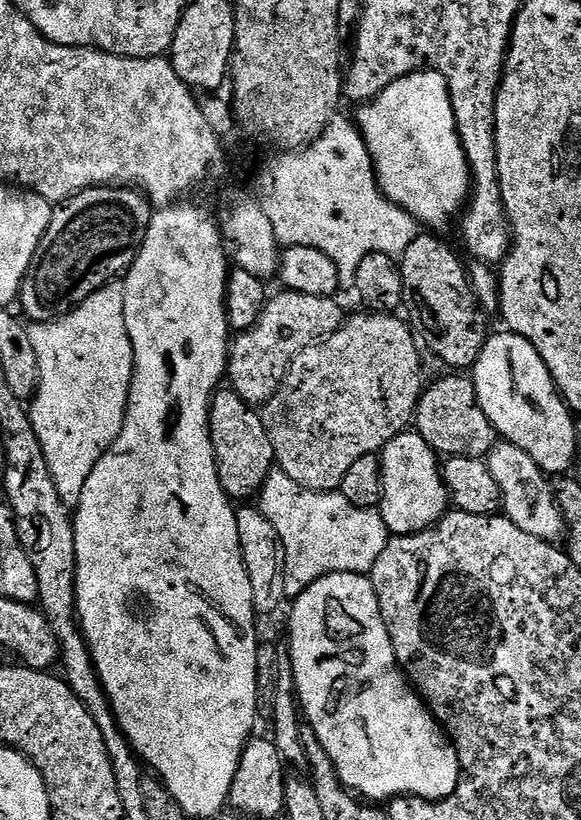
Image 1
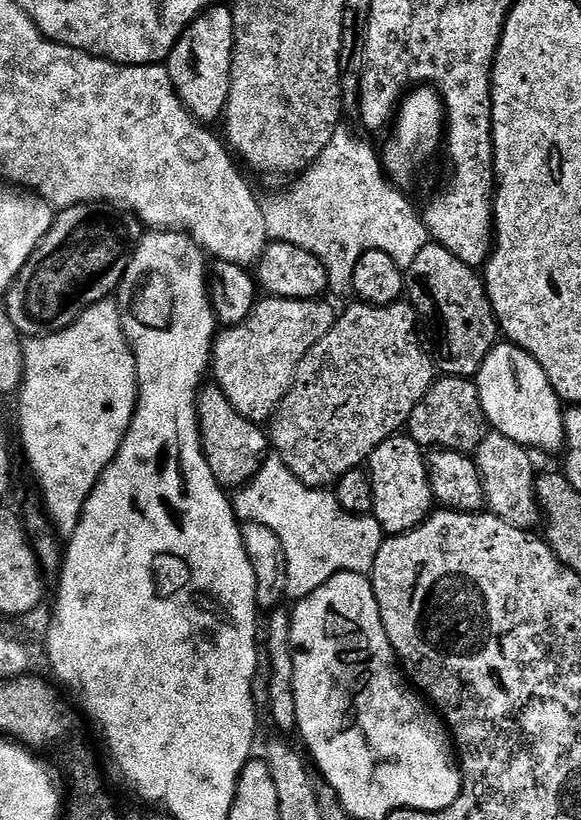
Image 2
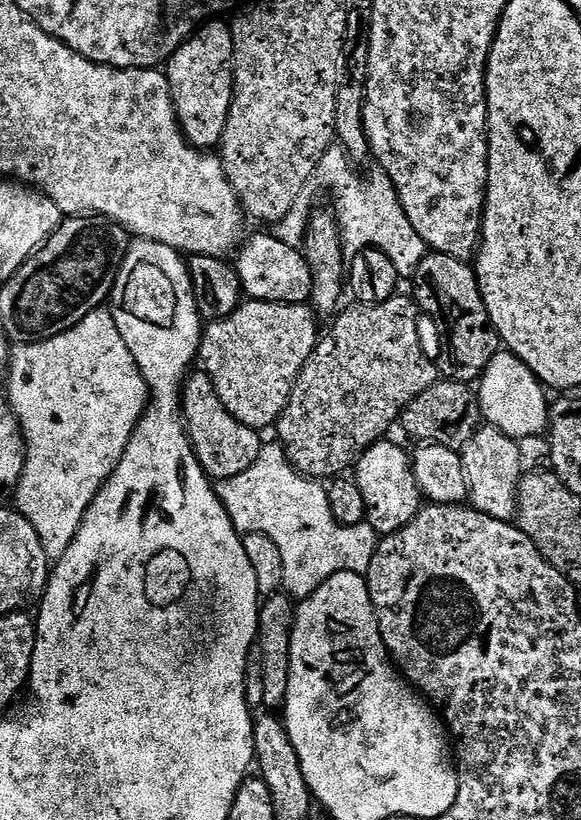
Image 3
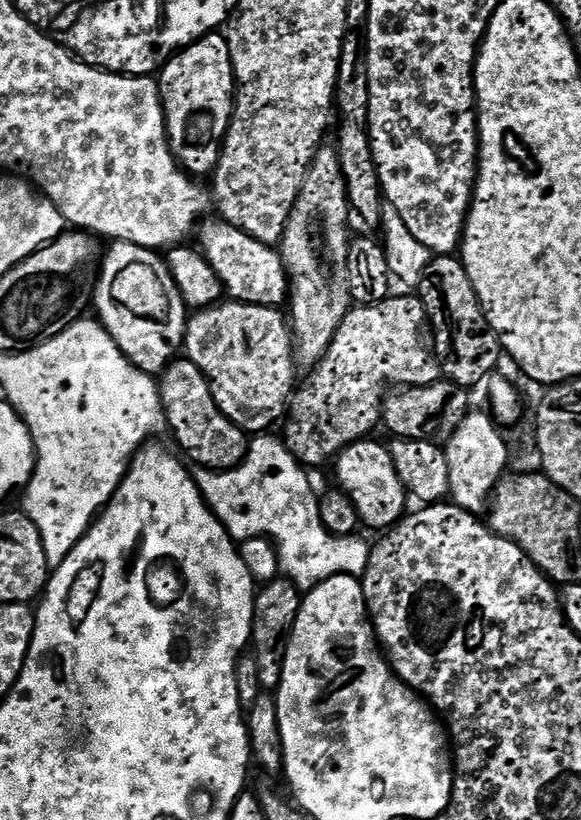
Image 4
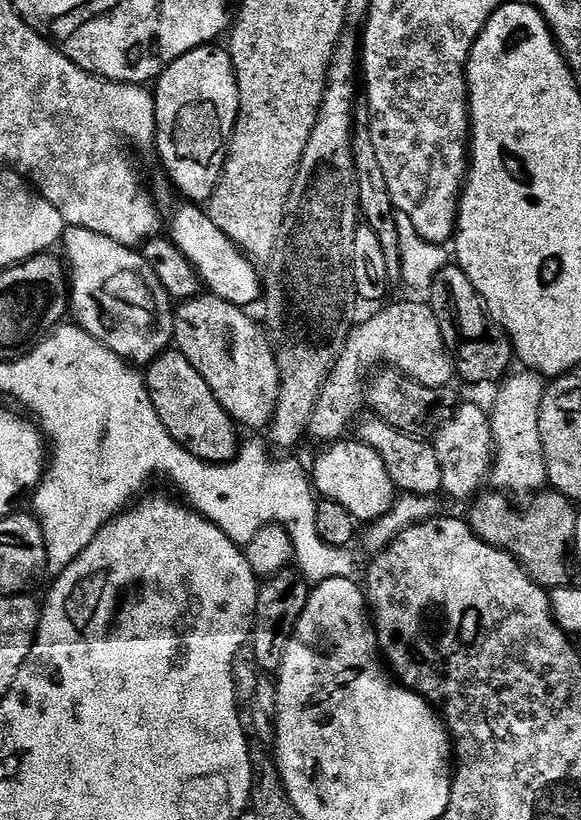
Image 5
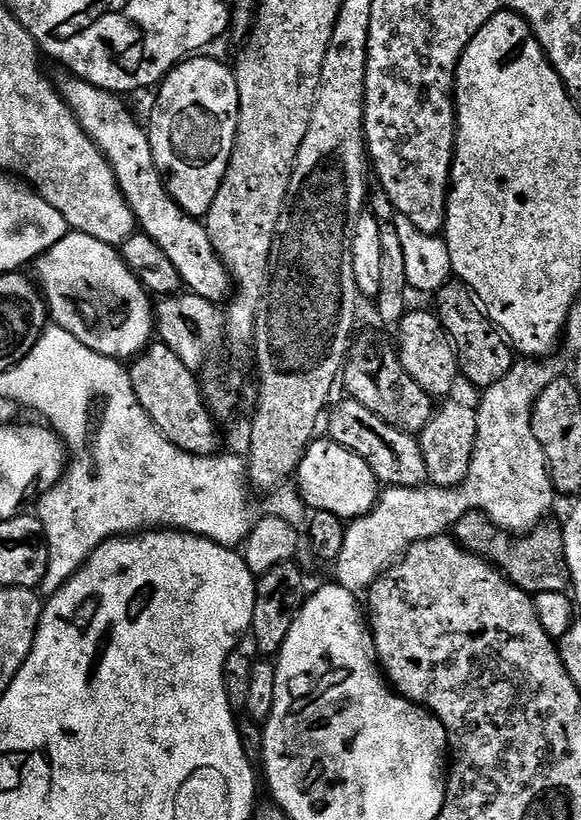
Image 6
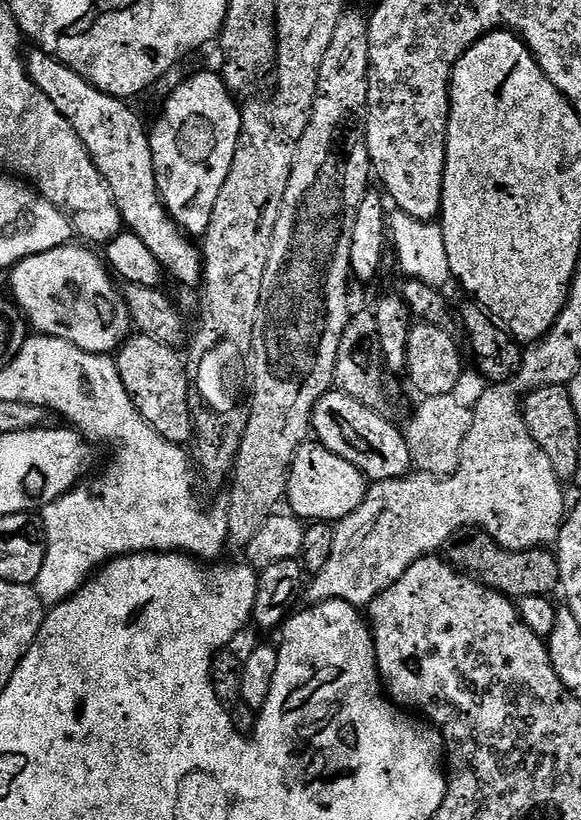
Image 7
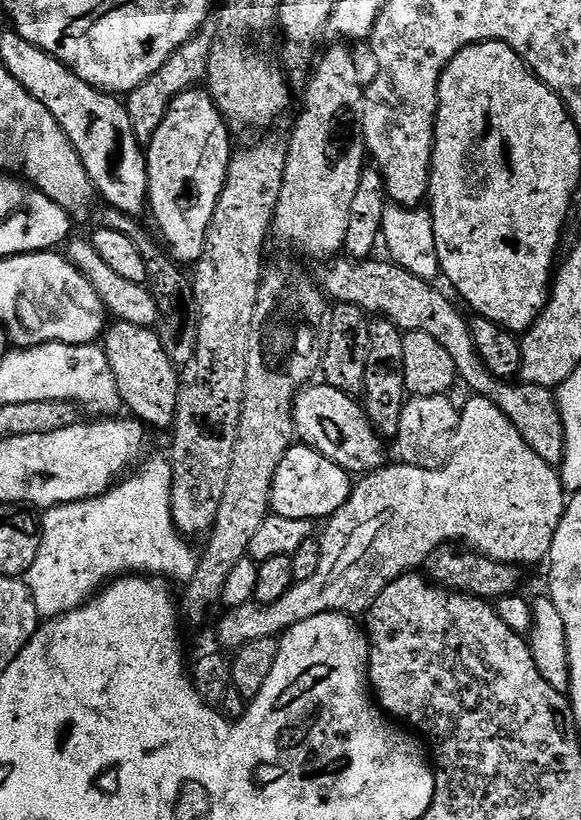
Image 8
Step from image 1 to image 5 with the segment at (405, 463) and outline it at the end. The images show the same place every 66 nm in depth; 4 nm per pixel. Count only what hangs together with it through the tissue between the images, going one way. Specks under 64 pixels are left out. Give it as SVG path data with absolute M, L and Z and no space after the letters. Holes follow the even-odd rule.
M358 438L352 440L337 439L313 464L310 464L310 479L313 489L323 499L333 500L351 514L352 519L361 525L372 524L380 520L392 508L398 497L398 490L386 474L385 463L374 450L361 443Z

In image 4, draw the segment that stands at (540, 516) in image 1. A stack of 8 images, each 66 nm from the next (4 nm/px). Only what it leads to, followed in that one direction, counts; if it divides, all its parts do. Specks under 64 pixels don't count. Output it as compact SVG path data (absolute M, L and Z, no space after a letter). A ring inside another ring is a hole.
M469 411L467 418L461 422L455 434L443 445L452 487L451 503L473 514L484 514L489 511L496 485L505 479L509 471L507 470L508 444L500 433L503 431L498 427L495 419L487 411L484 412Z

